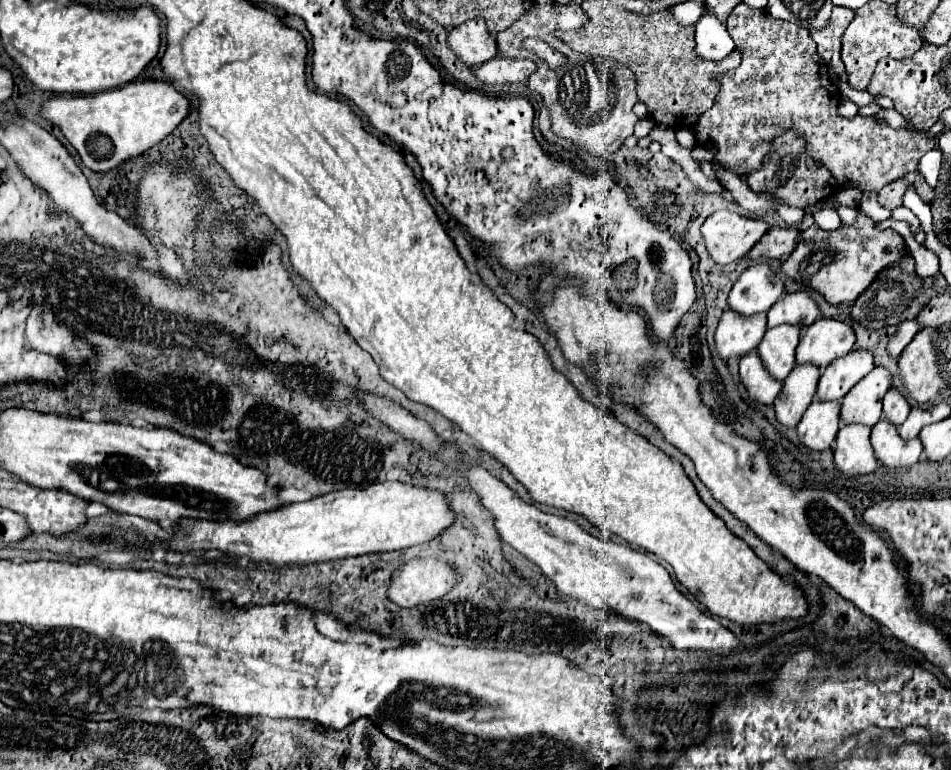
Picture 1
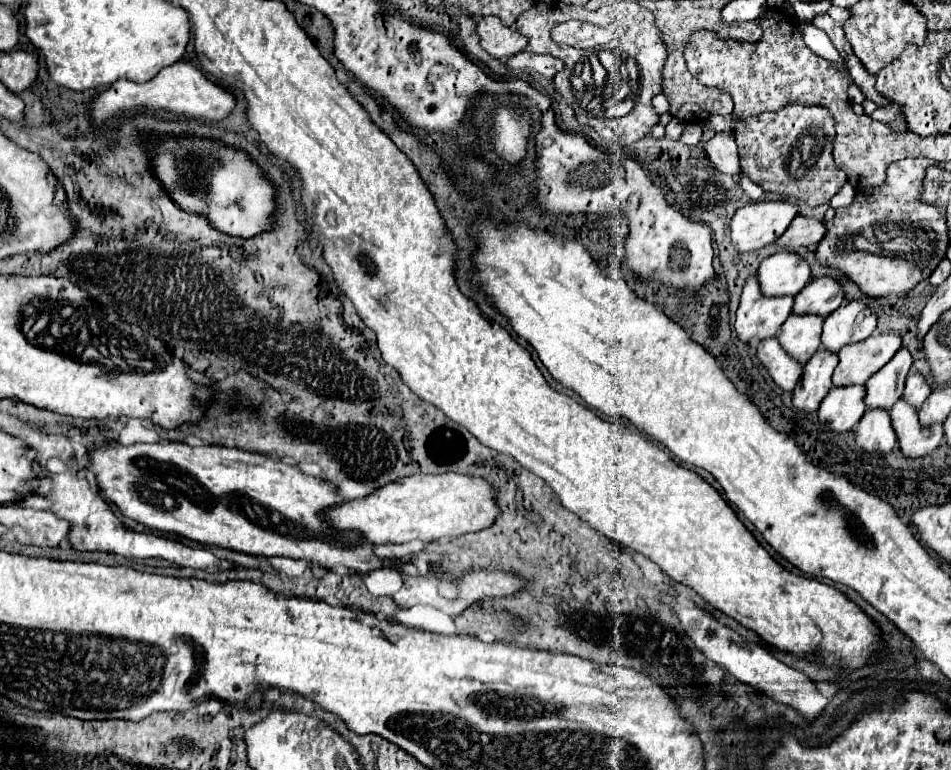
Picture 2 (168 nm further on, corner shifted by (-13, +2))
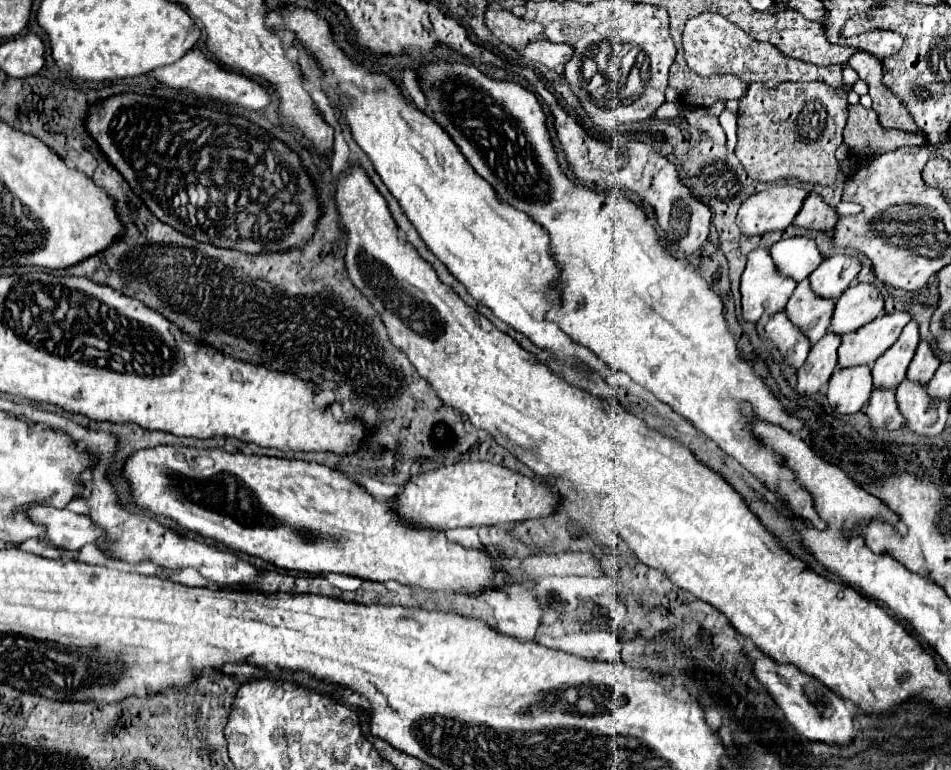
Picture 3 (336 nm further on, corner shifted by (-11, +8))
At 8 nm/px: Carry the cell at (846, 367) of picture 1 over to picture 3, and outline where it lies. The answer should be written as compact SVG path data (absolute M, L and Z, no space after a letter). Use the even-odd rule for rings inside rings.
M907 312L883 314L857 332L843 336L839 346L839 368L873 364L887 348L895 344L911 316Z

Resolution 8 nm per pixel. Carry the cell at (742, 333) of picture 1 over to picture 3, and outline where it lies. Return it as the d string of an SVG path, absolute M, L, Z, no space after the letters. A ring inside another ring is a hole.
M757 248L749 254L749 260L747 260L747 268L741 276L741 306L743 306L743 318L747 322L757 322L763 314L767 316L773 316L777 312L781 312L789 300L789 296L793 294L797 282L793 278L785 278L777 272L771 256L769 256L769 250L765 248Z

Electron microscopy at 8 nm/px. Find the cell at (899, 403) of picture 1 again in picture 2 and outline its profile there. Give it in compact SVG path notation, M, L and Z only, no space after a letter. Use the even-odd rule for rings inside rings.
M911 370L907 376L907 384L905 384L905 394L903 398L913 404L915 408L921 408L921 404L925 402L925 398L931 394L931 386L929 382L923 378L923 374L919 374L917 370Z

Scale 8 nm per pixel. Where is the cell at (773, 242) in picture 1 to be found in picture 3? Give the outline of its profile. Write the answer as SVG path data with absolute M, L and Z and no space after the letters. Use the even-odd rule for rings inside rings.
M813 192L813 194L809 194L809 196L805 198L799 214L797 214L795 220L793 220L793 226L829 232L829 230L833 230L835 222L837 222L835 208L827 206L827 204Z

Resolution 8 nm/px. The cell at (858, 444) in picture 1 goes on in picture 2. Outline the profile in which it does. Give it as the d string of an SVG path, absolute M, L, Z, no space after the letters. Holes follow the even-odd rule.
M867 410L855 426L857 444L867 452L891 452L897 446L897 436L887 410Z

